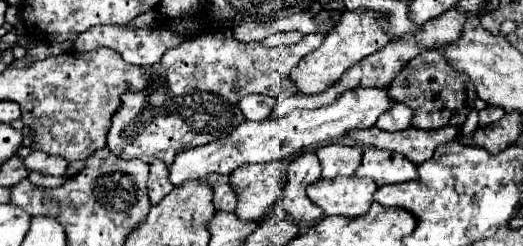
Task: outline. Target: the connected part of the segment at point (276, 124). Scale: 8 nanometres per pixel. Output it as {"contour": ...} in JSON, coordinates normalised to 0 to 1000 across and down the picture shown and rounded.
{"contour":[[[677,358],[673,374],[654,374],[635,423],[597,439],[597,447],[558,447],[543,480],[509,480],[501,496],[467,488],[440,553],[428,569],[413,569],[405,585],[390,585],[379,602],[352,610],[337,634],[325,675],[325,740],[333,756],[394,715],[402,699],[440,707],[463,667],[493,667],[493,659],[524,659],[562,642],[566,618],[585,618],[616,593],[620,577],[639,577],[658,553],[669,520],[704,520],[715,512],[719,488],[750,439],[757,407],[750,407],[742,358]]]}

